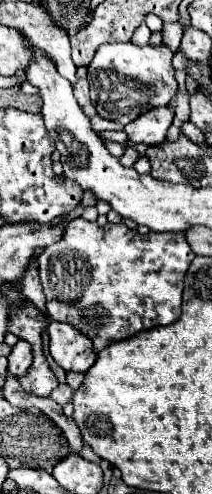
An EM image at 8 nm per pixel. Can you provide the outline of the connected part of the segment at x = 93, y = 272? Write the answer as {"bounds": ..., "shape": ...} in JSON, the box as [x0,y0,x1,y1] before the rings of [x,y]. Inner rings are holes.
{"bounds":[38,217,196,353],"shape":[[[78,217],[66,225],[66,235],[58,243],[44,247],[44,251],[38,255],[48,315],[54,321],[70,323],[74,329],[82,331],[94,343],[94,353],[100,353],[110,343],[132,337],[144,329],[170,325],[180,319],[184,275],[194,257],[196,255],[184,241],[182,233],[150,231],[140,235],[138,231],[128,229],[124,223],[98,227],[96,223]]]}

